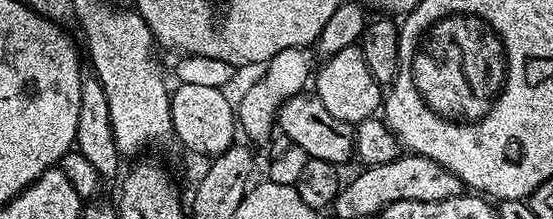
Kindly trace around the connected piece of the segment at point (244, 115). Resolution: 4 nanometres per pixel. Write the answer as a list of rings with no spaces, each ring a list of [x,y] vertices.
[[[309,47],[280,50],[278,54],[265,62],[261,69],[262,77],[254,80],[246,88],[242,101],[236,104],[236,120],[242,128],[251,136],[249,139],[255,145],[265,145],[276,131],[278,109],[288,98],[298,95],[311,83],[312,73],[316,68],[316,56]]]

